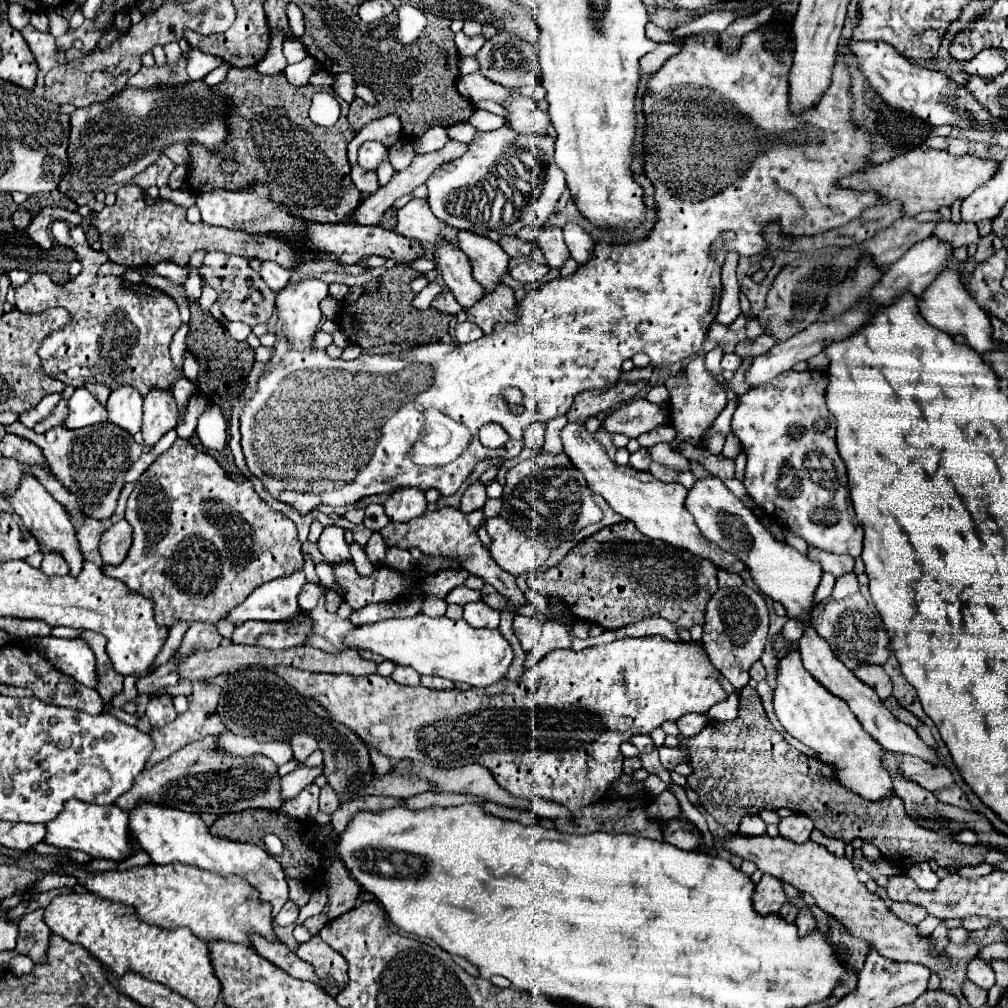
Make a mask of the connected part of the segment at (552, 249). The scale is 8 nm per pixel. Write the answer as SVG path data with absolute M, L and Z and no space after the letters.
M523 227L517 233L519 239L535 243L541 247L549 267L561 267L569 259L569 249L563 241L563 233L559 227Z

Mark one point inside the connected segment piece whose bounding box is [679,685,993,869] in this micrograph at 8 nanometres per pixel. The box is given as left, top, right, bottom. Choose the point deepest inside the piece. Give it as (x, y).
(742, 766)

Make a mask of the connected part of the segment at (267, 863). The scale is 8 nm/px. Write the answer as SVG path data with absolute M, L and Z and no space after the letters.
M139 801L129 813L129 829L139 843L141 849L149 851L153 863L185 863L199 867L203 871L211 871L223 877L237 875L245 879L251 887L255 887L261 893L263 901L269 901L273 905L273 915L281 911L281 907L289 899L289 887L283 873L283 867L279 861L275 861L267 851L259 845L251 843L231 843L227 839L215 837L209 833L209 827L201 821L197 813L185 813L181 809L163 807L149 801Z

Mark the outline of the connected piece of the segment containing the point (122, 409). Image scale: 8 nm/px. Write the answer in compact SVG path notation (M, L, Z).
M119 385L107 399L109 421L135 435L141 429L143 395L131 385Z

